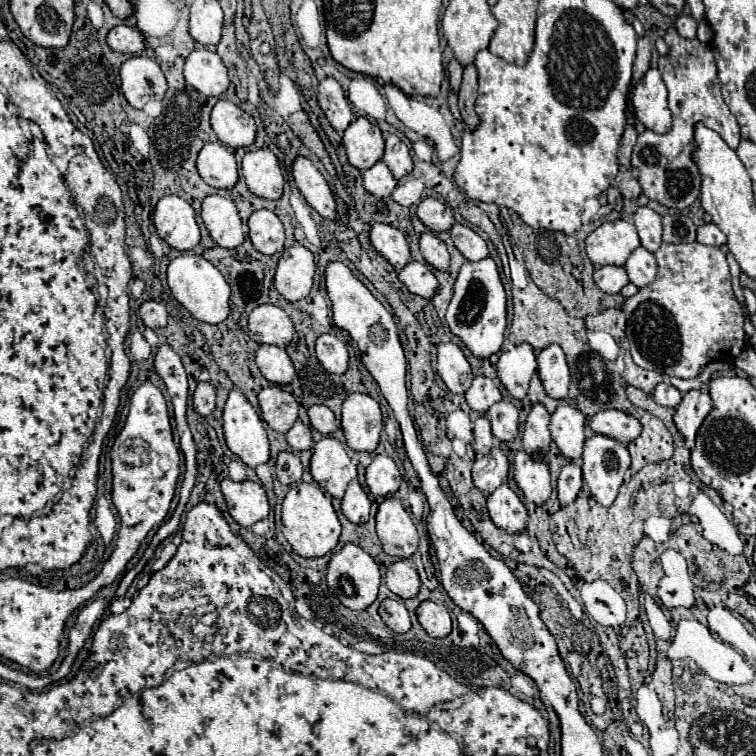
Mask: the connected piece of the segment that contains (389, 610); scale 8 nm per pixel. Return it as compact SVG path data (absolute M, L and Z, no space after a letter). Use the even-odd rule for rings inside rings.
M384 600L380 604L380 616L388 628L394 632L408 632L410 630L410 616L404 608L402 600Z

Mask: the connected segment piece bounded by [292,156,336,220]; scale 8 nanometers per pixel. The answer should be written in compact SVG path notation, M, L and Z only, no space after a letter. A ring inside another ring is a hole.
M296 156L292 164L292 176L306 202L322 218L336 220L336 200L332 196L332 190L328 188L328 182L318 172L318 168L306 156Z

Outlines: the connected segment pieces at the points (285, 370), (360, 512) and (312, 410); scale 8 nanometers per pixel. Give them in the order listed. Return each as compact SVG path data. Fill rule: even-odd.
M270 344L260 346L256 352L256 364L258 364L262 376L272 384L284 386L284 384L290 384L296 376L294 364L288 358L286 350L278 348L278 346L270 346Z
M352 480L346 488L346 494L342 498L342 512L344 516L354 524L368 522L370 513L370 498L358 484L358 480Z
M310 406L308 416L310 416L312 428L318 430L322 436L328 436L330 432L336 430L336 418L334 418L330 408L326 408L326 406Z

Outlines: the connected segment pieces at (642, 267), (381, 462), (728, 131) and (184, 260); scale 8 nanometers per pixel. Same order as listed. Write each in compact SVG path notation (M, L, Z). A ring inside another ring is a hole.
M642 246L636 248L630 258L626 260L626 272L628 272L628 278L634 286L638 288L644 288L648 286L654 276L656 276L656 260L654 260L654 254L644 250Z
M378 454L372 458L366 468L366 484L374 496L390 496L400 488L400 472L394 460L386 454Z
M674 28L666 32L664 40L670 46L670 54L658 60L658 70L668 88L668 102L672 108L674 124L672 130L662 136L652 130L644 130L638 136L632 152L632 174L638 178L644 194L650 200L656 200L668 208L682 210L688 208L700 194L700 174L690 158L690 154L696 148L694 144L696 122L704 122L704 126L716 130L724 138L724 142L734 150L740 144L740 128L720 94L716 62L710 46L702 44L700 40L680 38Z
M182 254L178 258L174 258L168 264L168 286L172 296L196 318L202 320L206 324L220 324L226 320L230 306L230 286L224 280L224 276L218 272L216 266L212 266L206 258L202 256L190 256L190 254Z

